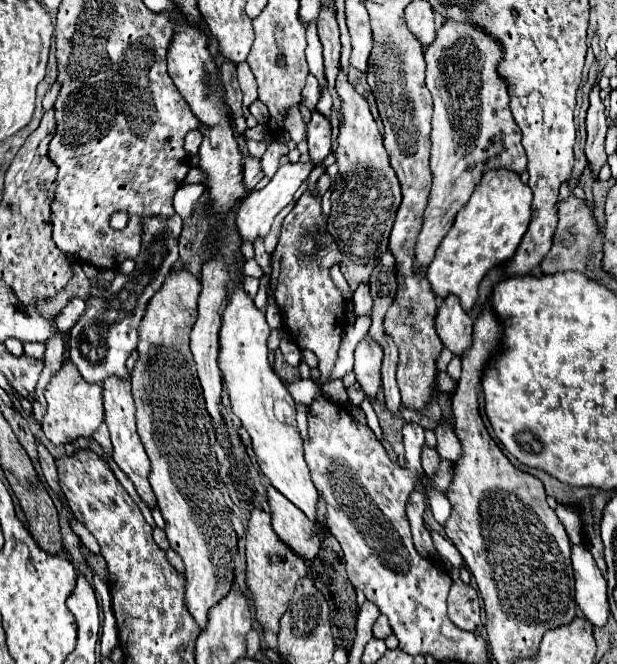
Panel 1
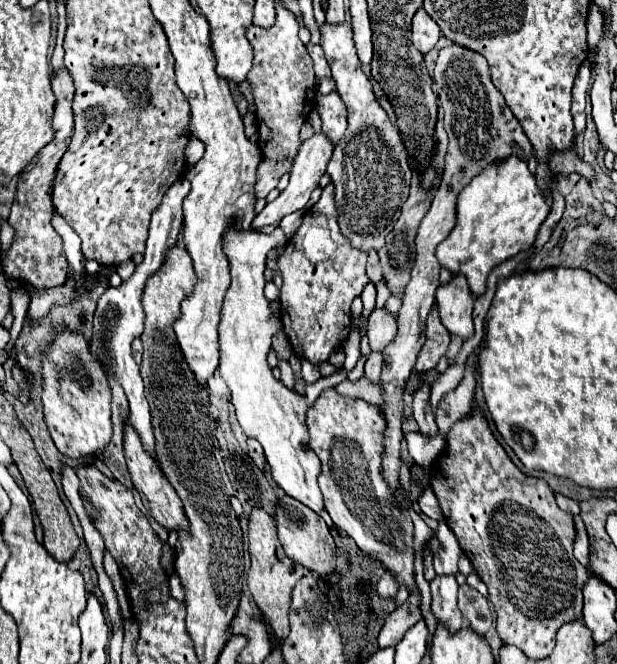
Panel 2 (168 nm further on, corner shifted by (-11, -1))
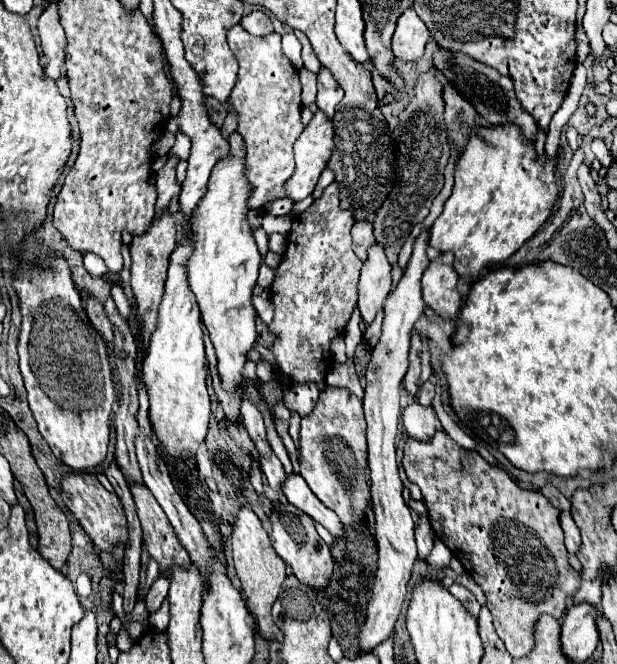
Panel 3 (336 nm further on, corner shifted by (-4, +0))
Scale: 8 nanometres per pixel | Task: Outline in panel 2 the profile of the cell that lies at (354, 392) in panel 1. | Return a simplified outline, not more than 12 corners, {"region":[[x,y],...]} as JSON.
{"region":[[371,353],[365,361],[365,377],[379,383],[383,357]]}

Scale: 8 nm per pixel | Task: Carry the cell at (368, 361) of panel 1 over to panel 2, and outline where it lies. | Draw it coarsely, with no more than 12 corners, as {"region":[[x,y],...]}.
{"region":[[385,307],[369,315],[371,351],[381,353],[397,331],[394,316]]}

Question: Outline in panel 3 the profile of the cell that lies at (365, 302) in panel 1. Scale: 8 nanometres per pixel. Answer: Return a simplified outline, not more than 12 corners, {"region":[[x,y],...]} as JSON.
{"region":[[358,220],[352,228],[354,252],[364,258],[376,242],[370,220]]}

